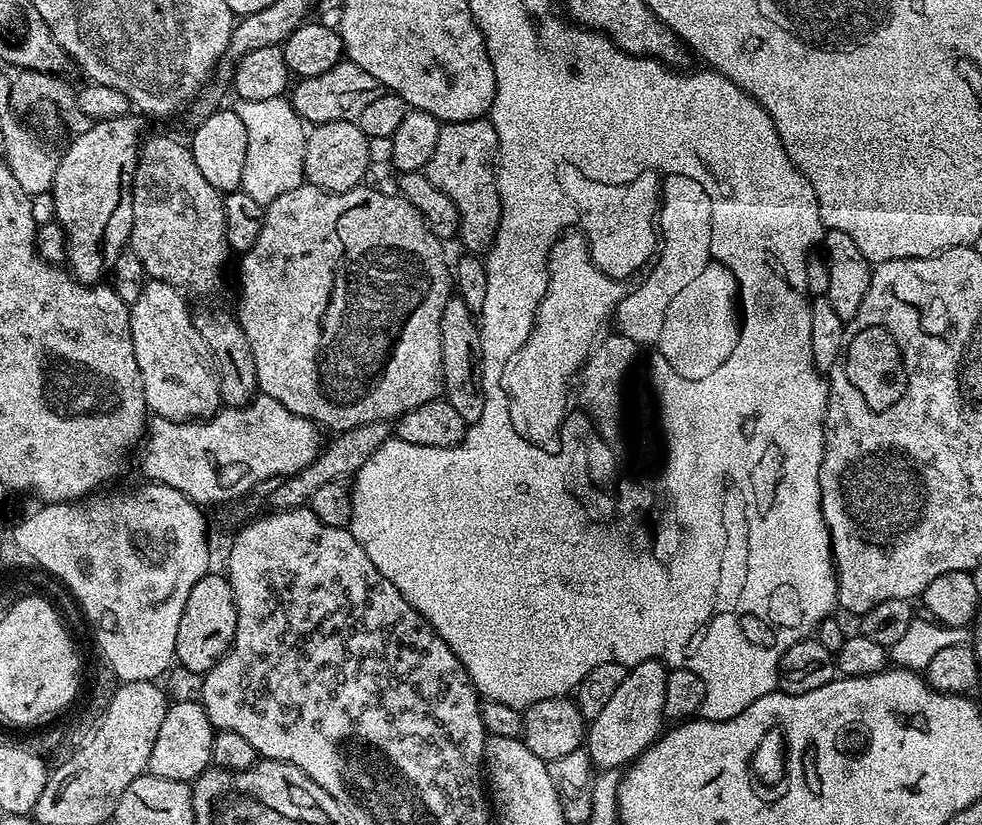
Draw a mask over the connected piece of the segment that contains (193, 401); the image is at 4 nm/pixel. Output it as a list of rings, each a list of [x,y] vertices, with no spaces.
[[[149,279],[144,285],[144,292],[138,294],[138,302],[130,305],[132,317],[130,330],[134,342],[134,358],[138,358],[138,370],[144,383],[144,397],[148,403],[149,413],[153,417],[161,416],[167,420],[203,420],[219,412],[220,379],[216,367],[212,364],[212,355],[202,342],[202,334],[192,321],[193,313],[188,312],[188,304],[177,289],[161,280]]]

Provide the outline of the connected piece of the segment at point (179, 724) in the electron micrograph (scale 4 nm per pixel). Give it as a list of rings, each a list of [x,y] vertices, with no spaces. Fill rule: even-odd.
[[[169,703],[166,718],[162,718],[162,727],[158,729],[158,738],[154,738],[154,750],[150,750],[147,771],[158,778],[195,781],[212,764],[213,735],[214,729],[203,704]]]

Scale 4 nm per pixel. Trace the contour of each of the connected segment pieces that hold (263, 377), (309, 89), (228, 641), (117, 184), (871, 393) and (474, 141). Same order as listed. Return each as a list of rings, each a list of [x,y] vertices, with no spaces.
[[[303,182],[296,189],[289,190],[284,194],[274,198],[264,209],[264,221],[262,222],[262,234],[258,234],[258,242],[249,252],[243,253],[240,260],[240,301],[234,307],[234,315],[240,321],[240,328],[246,334],[246,342],[250,342],[250,350],[254,354],[254,366],[258,369],[258,389],[263,395],[274,398],[274,402],[282,402],[290,414],[301,416],[307,420],[313,420],[321,429],[335,434],[345,432],[354,426],[366,426],[370,422],[392,422],[402,414],[414,410],[414,406],[422,406],[422,402],[430,402],[441,395],[444,386],[444,371],[442,370],[442,334],[440,333],[440,323],[442,322],[442,310],[446,302],[454,295],[454,276],[450,271],[450,264],[444,261],[445,245],[430,230],[430,226],[418,214],[418,210],[399,194],[387,196],[384,192],[379,192],[376,188],[364,188],[357,186],[345,192],[323,192],[320,188],[315,188],[313,184]]]
[[[345,58],[330,70],[326,70],[326,74],[318,74],[309,80],[297,79],[290,92],[290,101],[300,119],[315,126],[326,122],[356,121],[365,106],[374,102],[374,98],[378,98],[381,91],[382,86],[378,78],[374,78],[374,74],[366,74],[362,66]]]
[[[209,571],[208,575],[194,582],[194,590],[190,590],[190,598],[186,598],[186,610],[182,610],[182,622],[178,622],[178,638],[176,639],[176,660],[179,667],[194,670],[198,673],[210,671],[222,657],[232,649],[238,614],[234,606],[234,594],[227,575]]]
[[[129,114],[92,122],[85,133],[73,135],[68,140],[68,149],[59,153],[56,161],[56,173],[50,189],[54,198],[55,221],[62,226],[66,237],[67,267],[82,284],[101,283],[111,273],[118,254],[129,247],[132,239],[132,175],[136,172],[136,160],[140,157],[142,143],[139,119],[139,115]]]
[[[882,330],[856,332],[854,339],[847,345],[838,370],[831,373],[830,384],[848,384],[860,394],[870,414],[886,414],[898,404],[904,386],[904,374],[892,338]]]
[[[491,119],[463,120],[448,122],[441,127],[438,143],[434,145],[434,154],[430,162],[422,169],[432,185],[454,202],[460,211],[459,243],[464,243],[463,251],[468,254],[484,254],[492,247],[496,231],[500,225],[500,191],[496,185],[496,157],[498,155],[498,134]]]

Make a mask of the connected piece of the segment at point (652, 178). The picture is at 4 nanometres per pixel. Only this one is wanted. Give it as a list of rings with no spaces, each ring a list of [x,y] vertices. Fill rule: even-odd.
[[[560,163],[557,175],[558,186],[565,191],[567,200],[573,206],[581,233],[588,241],[590,256],[600,270],[622,276],[636,268],[644,256],[650,252],[652,234],[650,234],[650,214],[654,206],[654,192],[661,181],[656,171],[647,171],[637,176],[634,182],[618,186],[594,182],[585,176],[585,172],[574,166]]]

